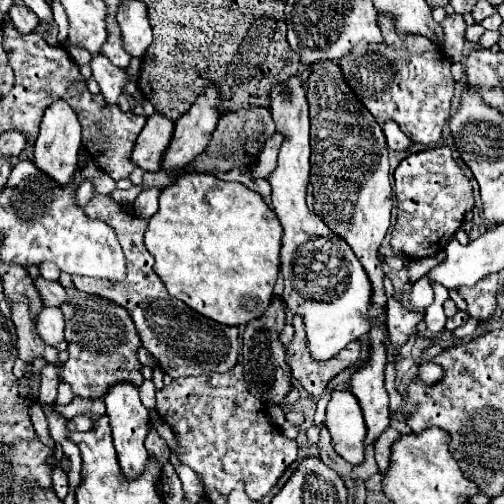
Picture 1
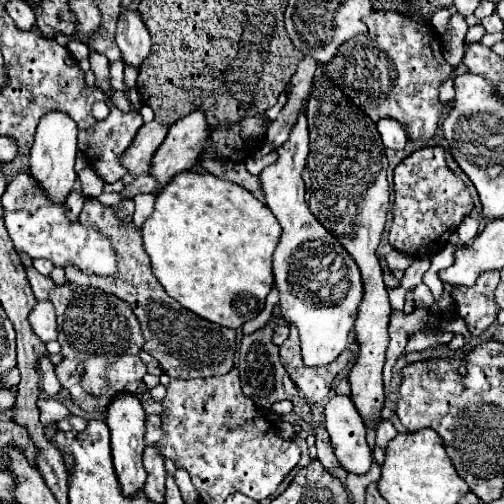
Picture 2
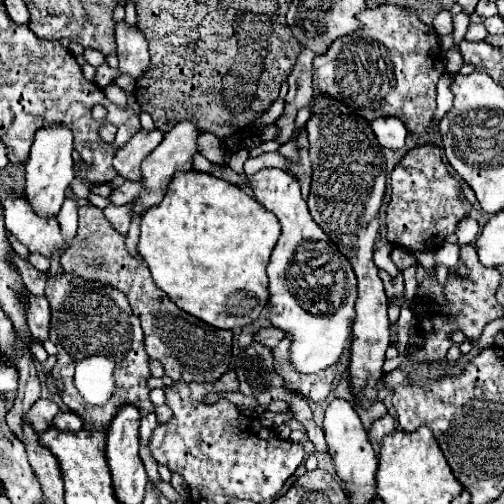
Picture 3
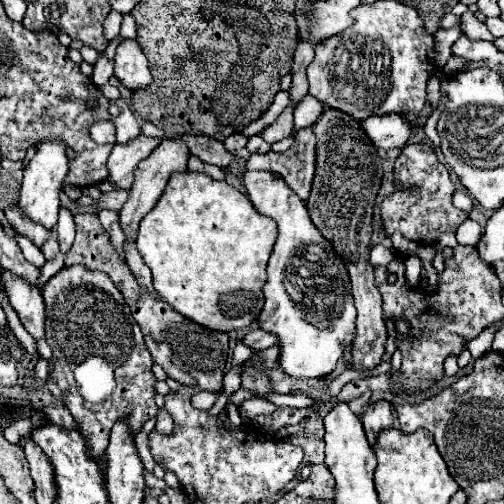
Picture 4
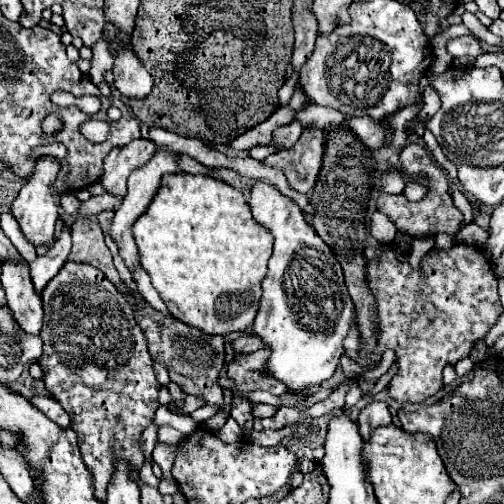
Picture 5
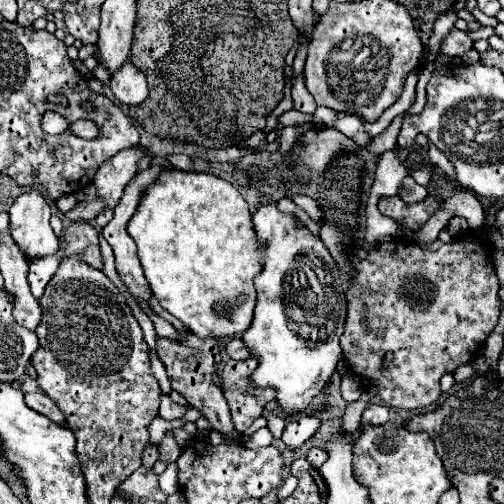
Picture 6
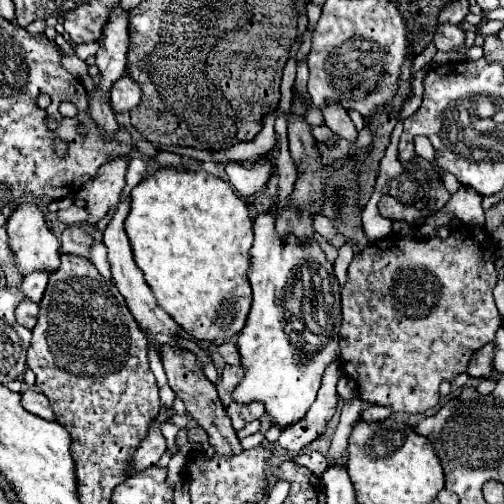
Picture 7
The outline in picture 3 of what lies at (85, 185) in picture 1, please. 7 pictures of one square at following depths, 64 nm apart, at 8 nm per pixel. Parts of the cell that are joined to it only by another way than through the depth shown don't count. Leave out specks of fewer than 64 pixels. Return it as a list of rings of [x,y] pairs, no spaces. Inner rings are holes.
[[[74,198],[64,200],[62,210],[58,214],[58,224],[62,230],[62,236],[68,240],[72,240],[76,236],[76,228],[78,228],[78,204]]]

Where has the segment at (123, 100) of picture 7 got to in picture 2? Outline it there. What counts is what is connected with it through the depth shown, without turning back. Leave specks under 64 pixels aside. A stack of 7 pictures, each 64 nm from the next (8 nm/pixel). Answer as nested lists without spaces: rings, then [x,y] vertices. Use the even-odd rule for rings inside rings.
[[[122,12],[116,26],[116,44],[122,52],[122,62],[126,66],[140,68],[150,54],[150,34],[144,28],[138,12]]]

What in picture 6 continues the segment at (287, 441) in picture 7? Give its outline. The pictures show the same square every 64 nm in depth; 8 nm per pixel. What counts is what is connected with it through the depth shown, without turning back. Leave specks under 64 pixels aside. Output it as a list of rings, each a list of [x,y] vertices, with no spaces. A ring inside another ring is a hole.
[[[324,398],[320,406],[316,406],[314,410],[308,412],[308,416],[298,416],[286,422],[284,434],[282,434],[282,442],[290,448],[298,448],[302,446],[308,438],[312,438],[316,434],[316,430],[320,428],[322,422],[322,412],[330,410],[330,402]]]

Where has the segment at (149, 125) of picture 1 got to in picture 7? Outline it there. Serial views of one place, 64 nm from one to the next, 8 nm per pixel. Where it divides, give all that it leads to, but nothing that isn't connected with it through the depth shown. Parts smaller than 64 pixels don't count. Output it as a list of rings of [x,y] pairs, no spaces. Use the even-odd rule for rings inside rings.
[[[116,158],[100,166],[96,176],[88,180],[80,192],[76,194],[84,200],[84,208],[88,210],[86,222],[94,228],[112,206],[118,204],[120,192],[124,188],[124,178],[128,170],[128,158]]]

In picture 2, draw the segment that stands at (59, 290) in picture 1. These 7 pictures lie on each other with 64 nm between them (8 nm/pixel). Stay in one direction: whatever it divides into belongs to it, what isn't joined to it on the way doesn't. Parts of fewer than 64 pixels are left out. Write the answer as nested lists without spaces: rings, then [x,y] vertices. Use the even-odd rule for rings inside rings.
[[[26,266],[26,278],[30,282],[30,288],[36,296],[36,300],[48,300],[48,292],[54,288],[54,282],[48,276],[42,276],[40,272],[36,272],[36,268]]]

